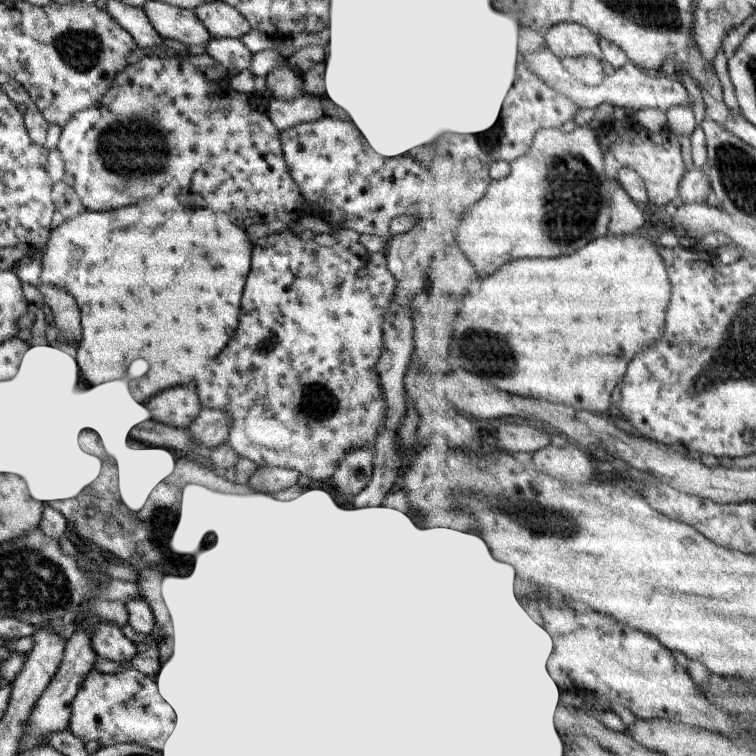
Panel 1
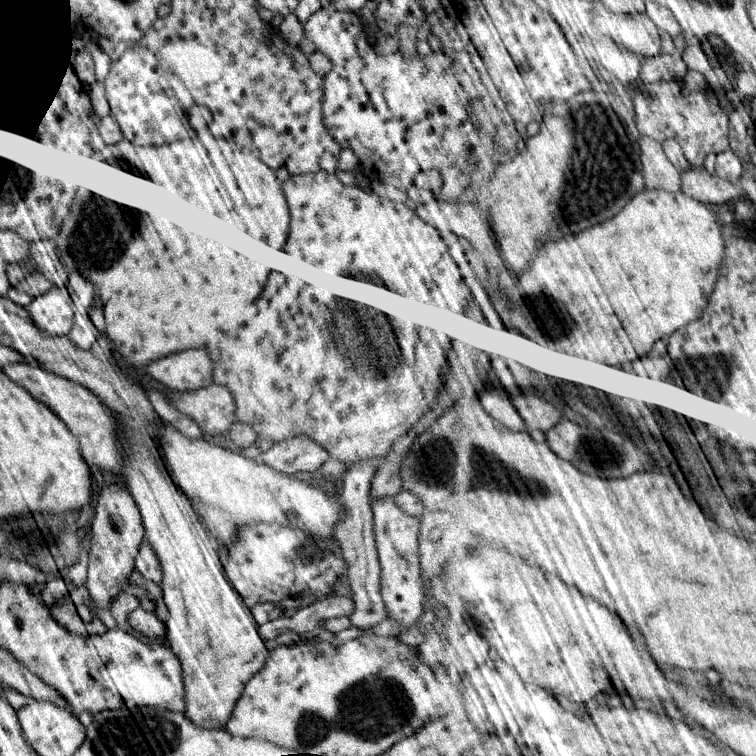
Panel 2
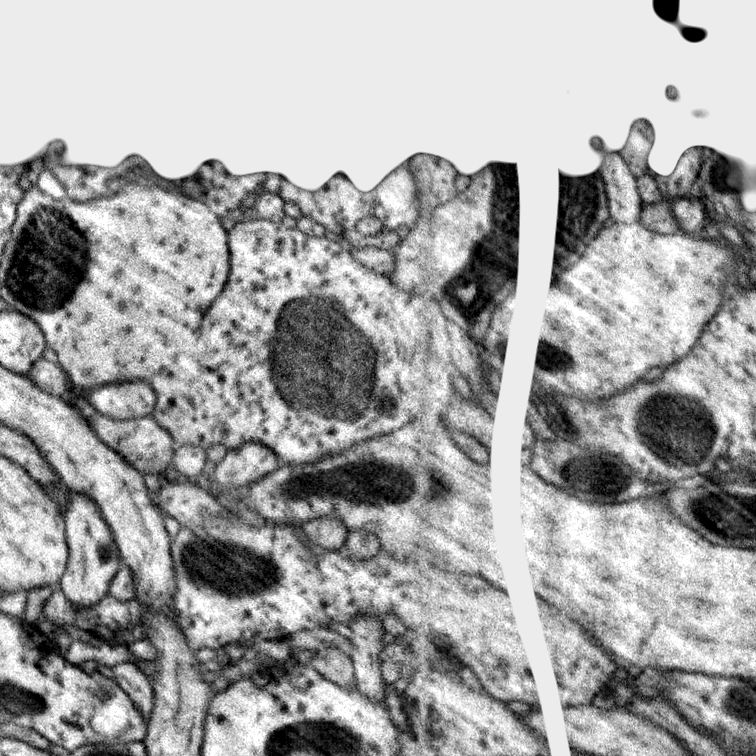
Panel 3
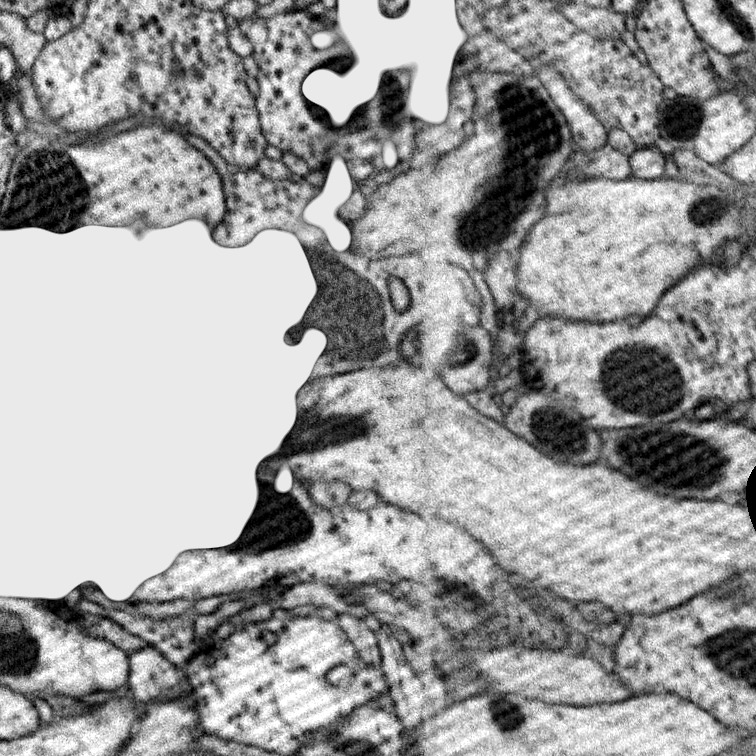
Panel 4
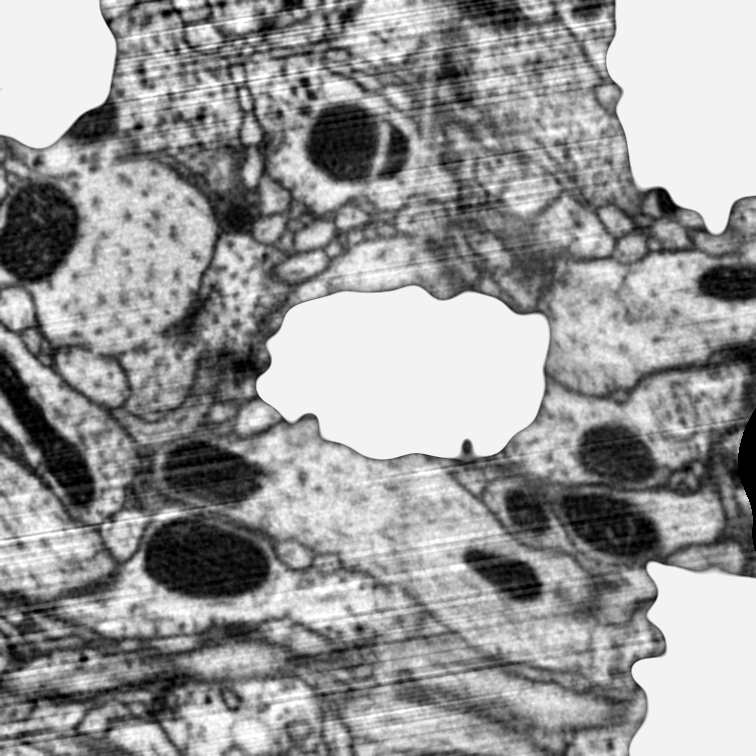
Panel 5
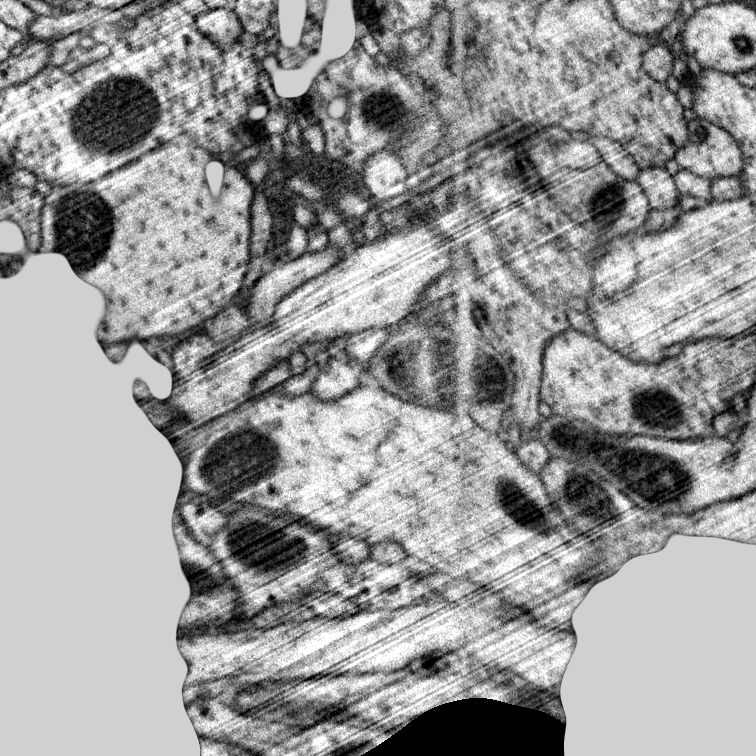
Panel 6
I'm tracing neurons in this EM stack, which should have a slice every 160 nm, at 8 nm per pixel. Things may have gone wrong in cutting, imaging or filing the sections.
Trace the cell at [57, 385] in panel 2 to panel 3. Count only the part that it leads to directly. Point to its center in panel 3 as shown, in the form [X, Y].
[10, 444]

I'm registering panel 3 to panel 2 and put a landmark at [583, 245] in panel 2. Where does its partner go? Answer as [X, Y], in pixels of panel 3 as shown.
[557, 284]

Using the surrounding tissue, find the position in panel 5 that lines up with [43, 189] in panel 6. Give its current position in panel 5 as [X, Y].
[5, 184]

